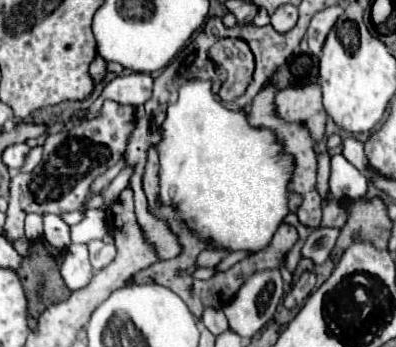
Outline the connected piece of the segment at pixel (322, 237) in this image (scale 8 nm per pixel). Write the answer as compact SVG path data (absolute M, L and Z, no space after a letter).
M334 227L314 229L306 237L306 243L300 249L302 259L314 259L314 265L322 265L332 253L336 239L338 239L338 233L340 233L340 229L334 229Z

